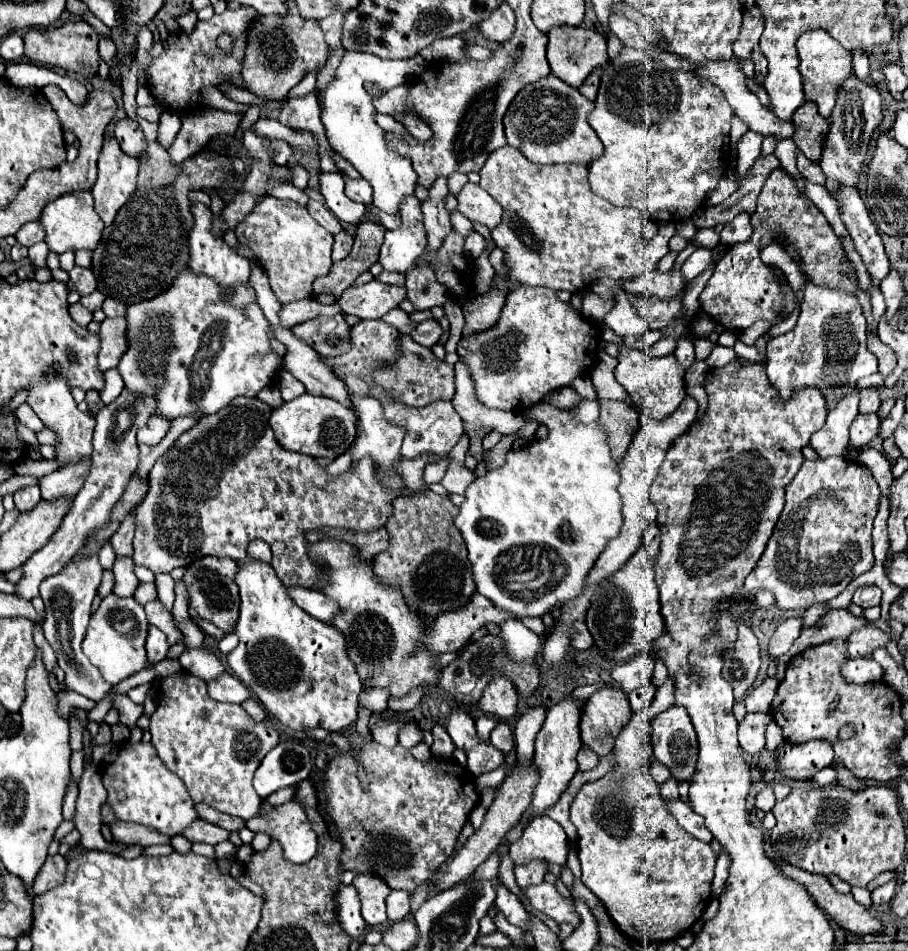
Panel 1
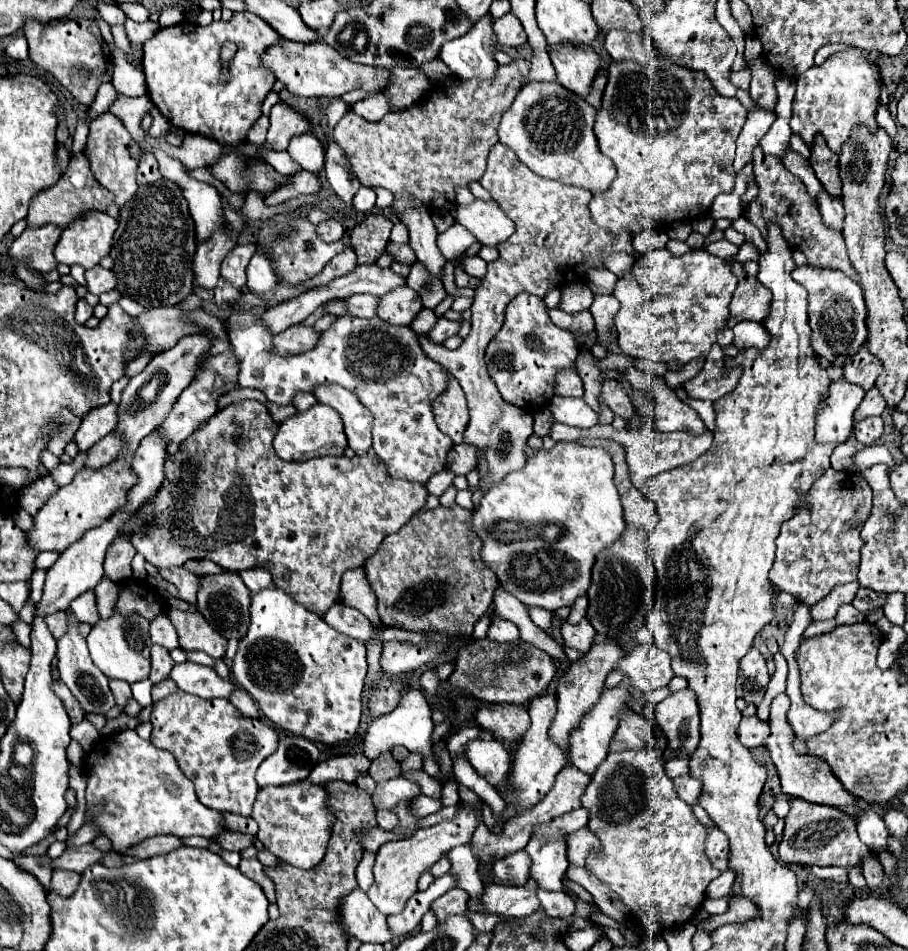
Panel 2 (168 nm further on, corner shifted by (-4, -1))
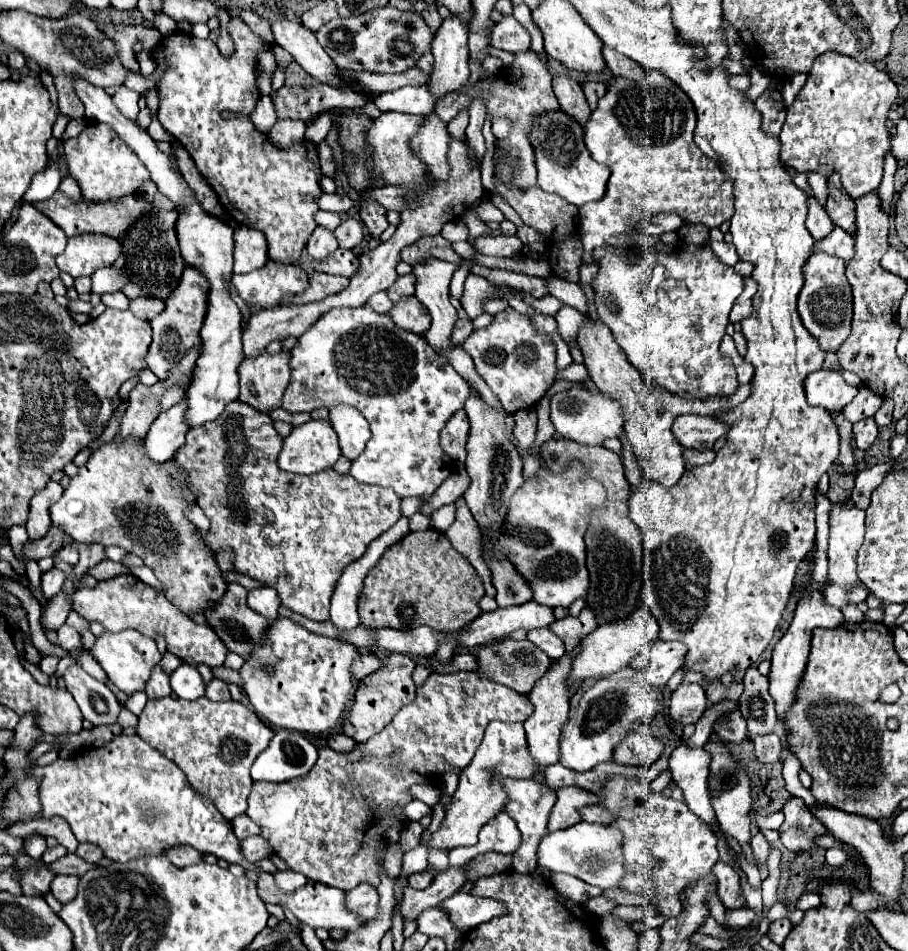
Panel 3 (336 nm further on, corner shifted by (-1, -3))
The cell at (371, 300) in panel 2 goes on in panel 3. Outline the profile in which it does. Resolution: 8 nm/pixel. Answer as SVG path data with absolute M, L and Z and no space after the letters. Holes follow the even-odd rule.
M380 291L380 293L376 293L376 295L372 295L372 297L370 297L368 305L372 305L372 309L374 309L374 311L378 311L378 313L388 313L388 311L392 309L392 305L394 305L394 303L388 299L388 295L386 295L384 291Z

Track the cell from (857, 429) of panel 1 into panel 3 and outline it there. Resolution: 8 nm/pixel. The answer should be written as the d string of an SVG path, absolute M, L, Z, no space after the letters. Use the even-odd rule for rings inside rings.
M872 417L862 419L854 425L854 441L856 441L858 449L862 449L862 451L868 449L876 437L878 437L878 425L874 423Z

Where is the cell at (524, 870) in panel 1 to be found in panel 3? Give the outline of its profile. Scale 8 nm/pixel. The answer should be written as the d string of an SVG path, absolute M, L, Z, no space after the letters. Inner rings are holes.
M562 787L556 791L558 799L556 805L552 807L548 829L566 829L572 827L574 823L580 823L580 809L586 805L600 805L602 797L592 791L580 791L580 787Z

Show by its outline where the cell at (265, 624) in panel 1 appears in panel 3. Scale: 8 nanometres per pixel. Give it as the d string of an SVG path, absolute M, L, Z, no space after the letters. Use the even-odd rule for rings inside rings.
M278 617L276 621L272 621L268 629L266 643L260 645L240 669L240 675L244 679L244 693L248 695L256 715L266 723L270 723L272 727L310 733L310 735L326 733L334 729L338 723L342 723L342 715L350 705L350 695L354 685L350 675L350 665L354 663L356 655L358 649L350 643L342 643L330 637L310 633L304 627L296 625L292 619Z

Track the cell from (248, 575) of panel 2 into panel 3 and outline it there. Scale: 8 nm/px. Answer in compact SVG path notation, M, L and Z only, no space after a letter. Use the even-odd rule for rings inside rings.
M262 587L262 589L252 589L248 593L248 607L252 607L256 613L264 615L266 619L276 619L276 609L280 607L280 597L274 589Z

